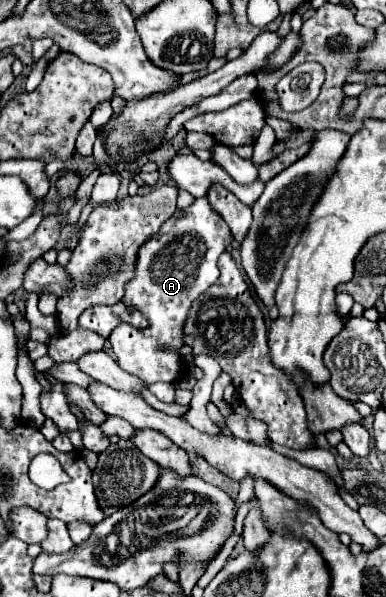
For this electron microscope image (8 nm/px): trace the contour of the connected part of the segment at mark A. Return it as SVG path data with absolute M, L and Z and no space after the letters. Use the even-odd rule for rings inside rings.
M202 197L196 199L184 213L178 211L174 217L170 217L160 227L160 233L156 233L156 237L152 237L152 241L140 249L140 257L136 261L136 277L128 283L124 303L142 311L150 319L150 327L141 330L120 325L108 337L112 351L126 373L140 377L148 385L156 381L174 383L176 379L184 377L178 353L178 349L184 345L184 317L188 315L194 299L216 283L220 275L216 261L230 243L232 233L228 225L218 213L212 211L208 199ZM162 345L168 349L162 351Z

